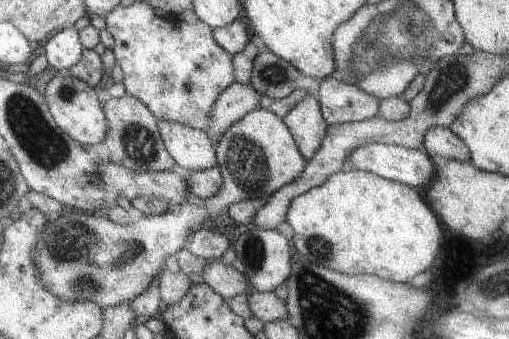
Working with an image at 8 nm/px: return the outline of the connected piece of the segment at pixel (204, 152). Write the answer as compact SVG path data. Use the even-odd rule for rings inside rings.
M160 121L160 133L180 171L218 167L216 143L212 143L206 131L186 127L176 121Z

